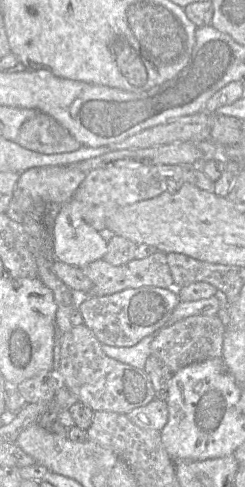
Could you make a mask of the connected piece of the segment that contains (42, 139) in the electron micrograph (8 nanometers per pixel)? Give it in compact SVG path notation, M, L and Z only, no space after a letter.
M37 113L22 124L17 143L42 154L73 152L82 147L67 129L45 113Z

